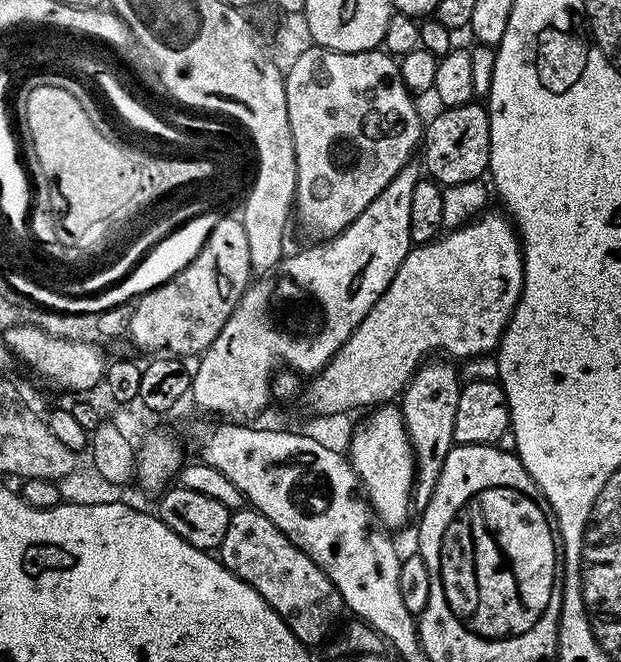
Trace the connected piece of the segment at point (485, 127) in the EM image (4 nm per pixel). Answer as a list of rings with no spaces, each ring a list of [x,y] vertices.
[[[473,102],[440,110],[432,121],[427,121],[423,129],[423,150],[423,167],[436,184],[447,186],[480,180],[488,172],[490,158],[490,118],[487,107],[483,103]]]

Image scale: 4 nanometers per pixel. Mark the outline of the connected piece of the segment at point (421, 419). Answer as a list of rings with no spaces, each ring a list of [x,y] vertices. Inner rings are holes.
[[[429,358],[416,369],[399,397],[398,407],[416,459],[416,478],[412,481],[412,507],[417,513],[426,510],[430,494],[434,494],[434,486],[438,486],[446,454],[450,454],[456,444],[454,418],[458,418],[461,387],[462,377],[455,363],[444,358]]]

